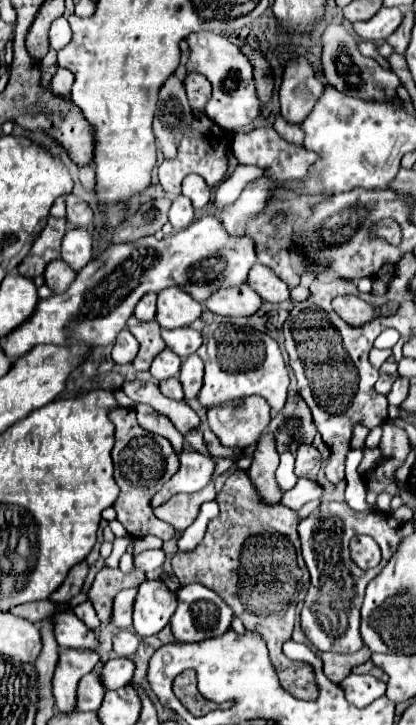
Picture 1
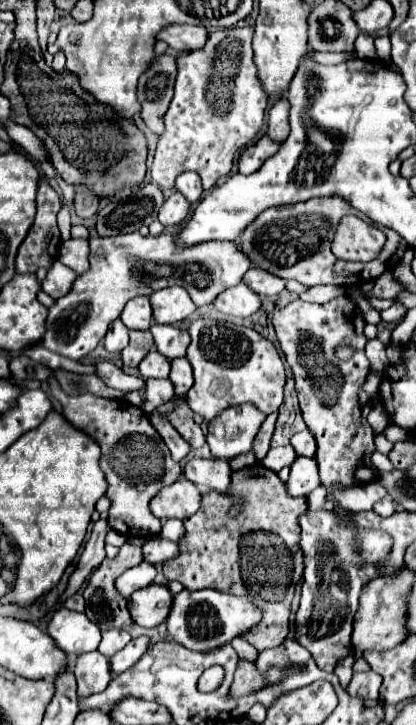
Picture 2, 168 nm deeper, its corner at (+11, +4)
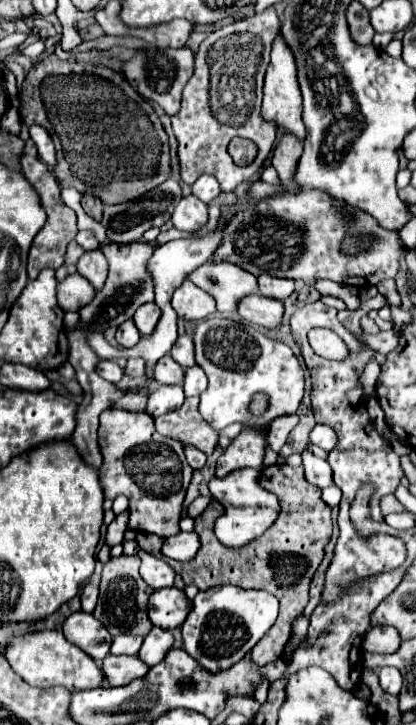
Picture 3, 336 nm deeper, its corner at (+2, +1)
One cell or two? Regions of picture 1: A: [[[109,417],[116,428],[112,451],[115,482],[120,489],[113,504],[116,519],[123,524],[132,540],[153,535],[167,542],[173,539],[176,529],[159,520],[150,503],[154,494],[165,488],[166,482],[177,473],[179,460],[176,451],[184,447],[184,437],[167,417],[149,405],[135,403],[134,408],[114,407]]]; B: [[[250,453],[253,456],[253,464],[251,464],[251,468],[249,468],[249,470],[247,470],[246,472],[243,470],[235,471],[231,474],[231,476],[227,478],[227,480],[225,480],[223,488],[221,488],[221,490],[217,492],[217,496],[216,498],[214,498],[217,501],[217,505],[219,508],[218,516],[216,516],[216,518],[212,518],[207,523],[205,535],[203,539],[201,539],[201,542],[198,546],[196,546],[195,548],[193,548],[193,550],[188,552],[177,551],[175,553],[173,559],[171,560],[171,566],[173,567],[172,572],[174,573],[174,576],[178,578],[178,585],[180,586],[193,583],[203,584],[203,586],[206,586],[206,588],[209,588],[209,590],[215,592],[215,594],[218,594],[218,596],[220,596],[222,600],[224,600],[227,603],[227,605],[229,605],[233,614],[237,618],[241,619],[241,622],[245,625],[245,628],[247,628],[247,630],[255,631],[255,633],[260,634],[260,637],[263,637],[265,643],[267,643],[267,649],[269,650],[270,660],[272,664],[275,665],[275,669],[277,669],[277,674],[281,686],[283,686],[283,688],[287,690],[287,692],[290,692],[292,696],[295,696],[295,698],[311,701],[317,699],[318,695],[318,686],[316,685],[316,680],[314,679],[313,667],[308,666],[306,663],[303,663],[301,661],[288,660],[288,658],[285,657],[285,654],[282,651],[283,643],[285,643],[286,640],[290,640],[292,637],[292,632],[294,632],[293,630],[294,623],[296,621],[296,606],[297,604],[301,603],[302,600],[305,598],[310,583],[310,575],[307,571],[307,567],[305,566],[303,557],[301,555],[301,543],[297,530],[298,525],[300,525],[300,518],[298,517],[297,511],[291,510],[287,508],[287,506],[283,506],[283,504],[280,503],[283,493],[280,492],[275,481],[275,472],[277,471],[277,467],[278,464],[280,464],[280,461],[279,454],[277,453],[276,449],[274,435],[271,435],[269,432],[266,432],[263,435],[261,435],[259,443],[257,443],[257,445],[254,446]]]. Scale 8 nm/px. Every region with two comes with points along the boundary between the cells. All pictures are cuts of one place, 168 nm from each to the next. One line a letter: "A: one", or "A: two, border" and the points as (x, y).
A: two, border (134, 408), (137, 422), (146, 431), (162, 435), (176, 450)
B: two, border (247, 471), (246, 473), (257, 494), (269, 504), (279, 503)

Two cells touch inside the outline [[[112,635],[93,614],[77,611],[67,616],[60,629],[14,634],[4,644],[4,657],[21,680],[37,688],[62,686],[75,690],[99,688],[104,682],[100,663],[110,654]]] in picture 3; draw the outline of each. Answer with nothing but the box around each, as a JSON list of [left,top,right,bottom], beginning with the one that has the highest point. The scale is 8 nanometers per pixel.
[[60,611,112,664],[3,629,104,692]]

